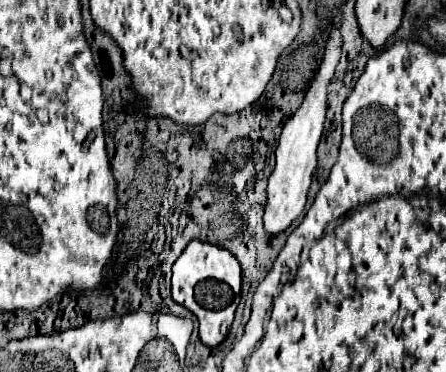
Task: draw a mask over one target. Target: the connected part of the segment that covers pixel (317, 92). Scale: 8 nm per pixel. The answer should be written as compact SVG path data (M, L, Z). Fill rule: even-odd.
M333 28L329 33L329 41L327 40L325 56L327 60L321 62L319 70L309 90L305 96L305 102L301 104L301 108L289 118L289 122L283 126L283 134L281 134L281 142L277 146L277 166L269 178L269 186L267 186L267 206L265 206L265 214L263 214L263 222L265 222L265 230L269 234L279 234L283 230L289 228L289 224L301 214L301 210L305 208L305 200L307 200L307 192L309 192L309 184L311 184L311 176L313 170L317 166L317 144L321 140L321 132L323 132L323 122L325 122L325 100L327 100L327 86L333 78L335 66L339 62L339 54L342 52L342 38L339 30Z

